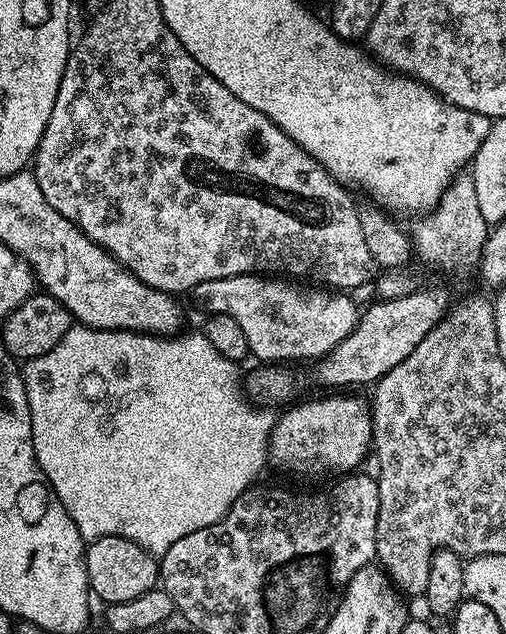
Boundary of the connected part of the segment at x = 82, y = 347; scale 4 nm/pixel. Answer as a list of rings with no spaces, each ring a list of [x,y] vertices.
[[[73,324],[49,352],[22,363],[21,373],[29,400],[35,459],[51,485],[51,492],[61,500],[65,512],[69,512],[73,524],[77,524],[77,532],[84,540],[121,536],[133,540],[150,554],[162,556],[166,550],[173,548],[173,544],[177,544],[177,540],[181,540],[181,536],[189,536],[189,532],[217,524],[217,520],[227,515],[231,505],[258,479],[255,477],[262,472],[263,465],[268,465],[271,429],[275,426],[276,415],[245,397],[241,374],[239,378],[240,363],[221,356],[221,352],[209,344],[202,332],[187,333],[160,336],[138,334],[132,330],[98,330],[92,326]]]

